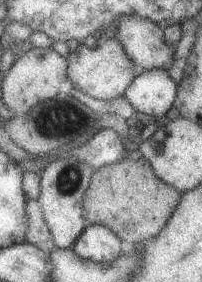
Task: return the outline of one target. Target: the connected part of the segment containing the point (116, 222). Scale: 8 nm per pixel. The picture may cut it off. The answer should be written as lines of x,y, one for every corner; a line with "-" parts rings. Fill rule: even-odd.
126,157
93,173
93,184
85,193
86,209
91,221
114,230
122,240
135,247
143,246
169,225
181,203
182,193
158,177
153,165
144,157

